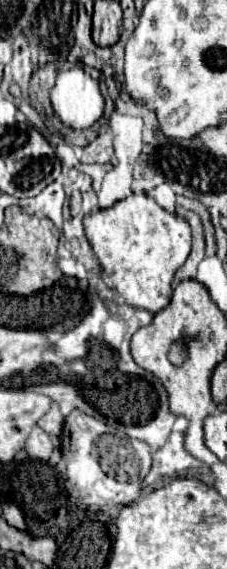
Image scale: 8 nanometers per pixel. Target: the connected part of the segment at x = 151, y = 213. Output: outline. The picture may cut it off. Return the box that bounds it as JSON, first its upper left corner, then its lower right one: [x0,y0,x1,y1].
[83,193,191,313]

